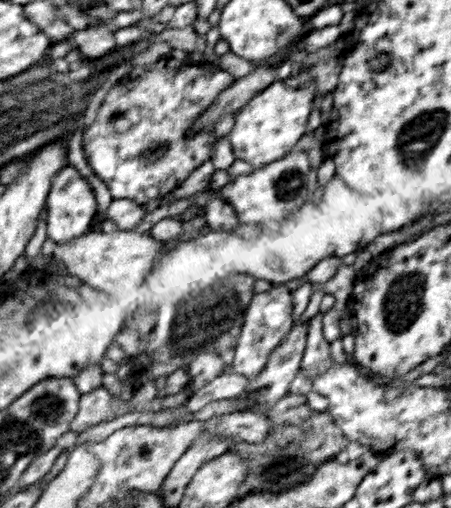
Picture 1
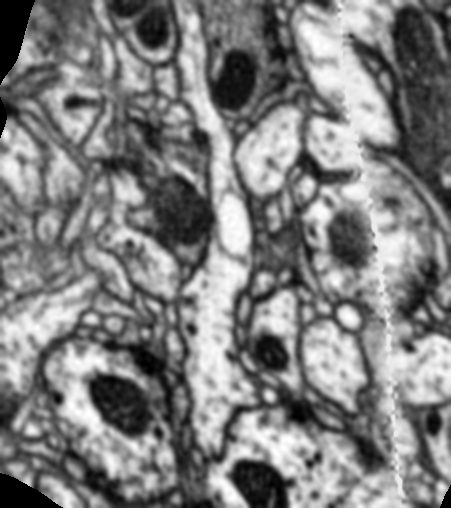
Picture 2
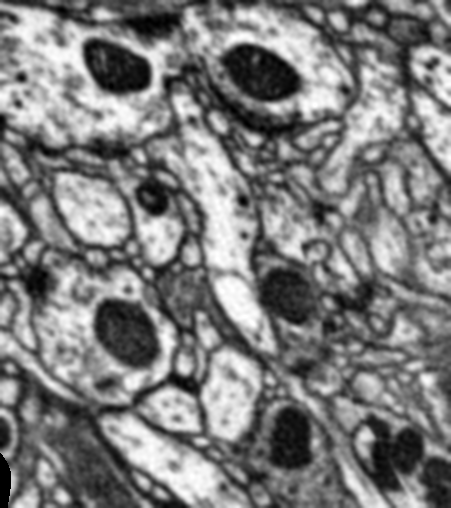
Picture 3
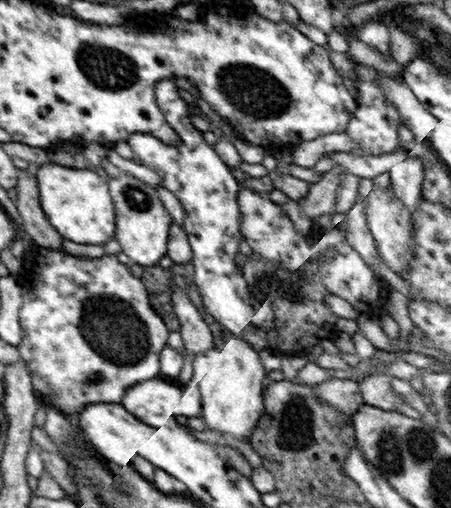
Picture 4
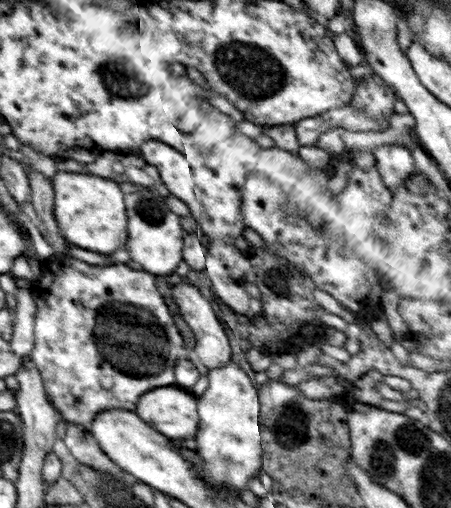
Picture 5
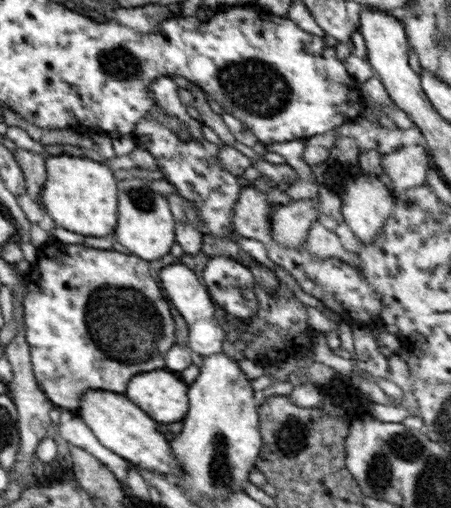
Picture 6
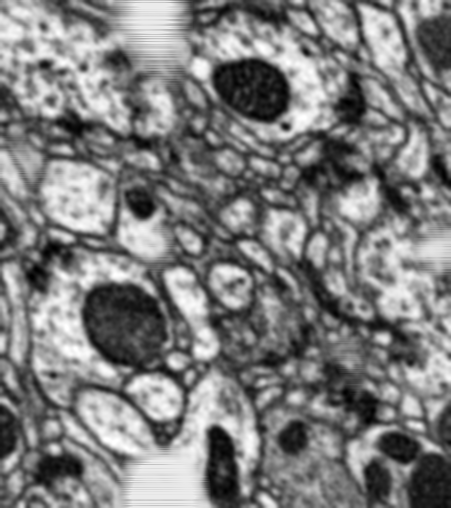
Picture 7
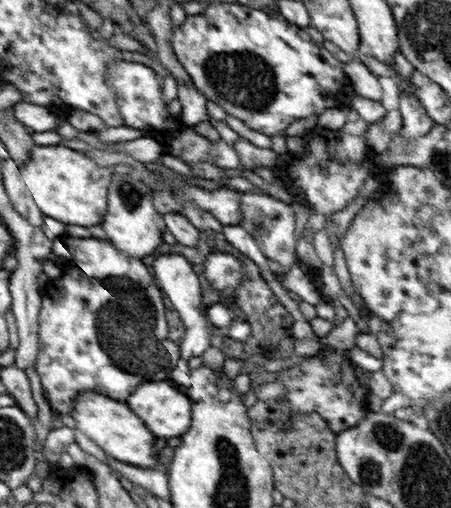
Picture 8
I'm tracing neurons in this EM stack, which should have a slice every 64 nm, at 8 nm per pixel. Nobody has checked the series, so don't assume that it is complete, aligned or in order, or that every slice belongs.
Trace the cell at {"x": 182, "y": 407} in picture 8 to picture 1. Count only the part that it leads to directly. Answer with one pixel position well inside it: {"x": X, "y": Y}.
{"x": 70, "y": 202}

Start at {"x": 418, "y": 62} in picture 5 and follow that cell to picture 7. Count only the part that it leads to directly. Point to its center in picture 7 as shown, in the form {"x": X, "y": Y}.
{"x": 447, "y": 111}

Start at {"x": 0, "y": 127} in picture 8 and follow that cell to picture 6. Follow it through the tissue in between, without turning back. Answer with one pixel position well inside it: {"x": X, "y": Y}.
{"x": 34, "y": 166}

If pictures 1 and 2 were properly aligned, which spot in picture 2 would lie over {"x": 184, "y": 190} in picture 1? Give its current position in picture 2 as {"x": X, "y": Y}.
{"x": 302, "y": 255}

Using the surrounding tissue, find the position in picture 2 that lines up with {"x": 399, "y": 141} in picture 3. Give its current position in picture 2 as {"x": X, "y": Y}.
{"x": 22, "y": 291}

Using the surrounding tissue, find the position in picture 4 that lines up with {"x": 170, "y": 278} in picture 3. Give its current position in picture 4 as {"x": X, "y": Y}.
{"x": 157, "y": 275}

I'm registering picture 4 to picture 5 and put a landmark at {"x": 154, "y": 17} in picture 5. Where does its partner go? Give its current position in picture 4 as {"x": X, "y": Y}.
{"x": 154, "y": 40}

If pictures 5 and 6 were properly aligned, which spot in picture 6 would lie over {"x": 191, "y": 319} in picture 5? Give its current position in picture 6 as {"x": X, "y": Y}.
{"x": 183, "y": 303}

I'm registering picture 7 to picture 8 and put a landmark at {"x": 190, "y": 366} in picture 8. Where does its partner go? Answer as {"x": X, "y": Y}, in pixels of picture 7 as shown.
{"x": 198, "y": 377}

